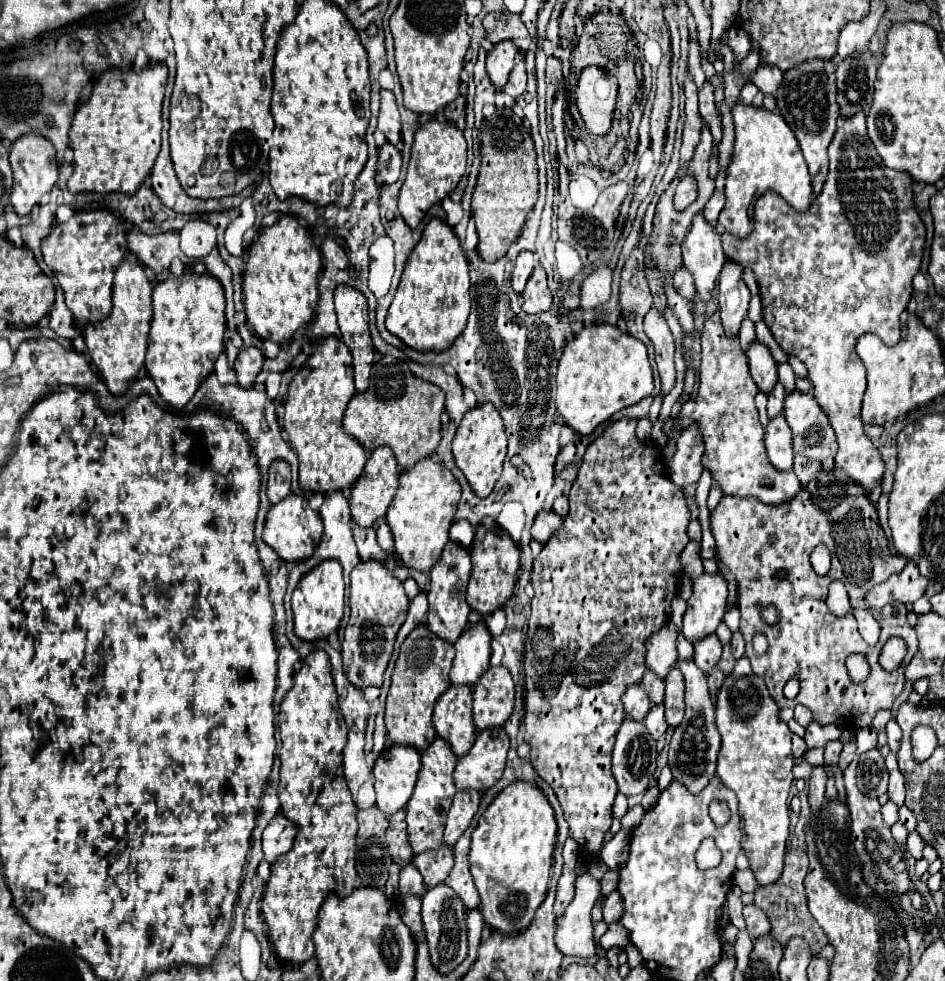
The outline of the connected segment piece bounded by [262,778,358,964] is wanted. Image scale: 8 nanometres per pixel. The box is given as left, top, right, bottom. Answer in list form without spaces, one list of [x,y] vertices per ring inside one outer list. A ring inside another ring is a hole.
[[[334,778],[332,782],[326,782],[316,804],[312,810],[312,824],[298,830],[294,848],[288,854],[282,854],[278,862],[272,864],[272,876],[266,884],[266,892],[262,896],[262,916],[268,926],[268,938],[274,948],[274,954],[292,964],[304,964],[314,956],[314,942],[312,942],[312,932],[316,926],[316,914],[320,910],[320,904],[326,900],[326,896],[336,894],[340,898],[348,896],[354,892],[356,884],[356,860],[354,860],[354,850],[356,850],[356,804],[352,800],[352,794],[346,786],[344,778]]]

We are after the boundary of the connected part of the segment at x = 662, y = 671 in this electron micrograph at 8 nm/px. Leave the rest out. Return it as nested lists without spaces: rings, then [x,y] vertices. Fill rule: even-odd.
[[[668,620],[666,626],[662,626],[646,640],[646,666],[660,678],[664,678],[670,668],[676,666],[676,636],[678,628]]]

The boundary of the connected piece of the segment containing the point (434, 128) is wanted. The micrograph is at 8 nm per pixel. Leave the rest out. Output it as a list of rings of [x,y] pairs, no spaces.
[[[430,120],[428,124],[420,126],[420,130],[414,136],[408,174],[406,174],[406,180],[400,190],[400,198],[398,198],[398,210],[404,218],[404,222],[410,228],[416,228],[420,224],[420,220],[424,218],[426,210],[430,210],[434,204],[442,202],[446,196],[450,196],[454,192],[454,188],[462,180],[464,172],[466,172],[464,134],[450,122]]]

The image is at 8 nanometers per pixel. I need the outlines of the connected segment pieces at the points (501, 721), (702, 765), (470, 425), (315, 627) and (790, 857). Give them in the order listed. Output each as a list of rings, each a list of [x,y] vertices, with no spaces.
[[[490,666],[474,686],[476,730],[504,726],[514,710],[514,682],[504,666]]]
[[[692,658],[678,660],[678,668],[686,682],[686,716],[682,724],[674,730],[670,750],[668,750],[668,766],[676,782],[684,784],[692,794],[700,794],[702,788],[708,786],[712,776],[716,774],[716,756],[720,750],[720,734],[714,726],[714,702],[708,690],[706,674],[694,664]]]
[[[492,404],[476,406],[474,410],[470,410],[464,416],[462,424],[456,430],[454,442],[452,442],[452,454],[454,454],[456,466],[464,472],[474,494],[478,494],[480,498],[486,498],[502,474],[502,462],[506,456],[504,424],[502,424],[502,418]]]
[[[326,560],[318,564],[312,572],[308,572],[292,594],[292,612],[294,612],[294,634],[300,640],[306,642],[322,640],[328,638],[332,632],[336,632],[344,618],[342,566],[338,566],[338,562],[334,560]]]
[[[790,848],[786,852],[786,862],[784,862],[782,876],[774,884],[758,886],[756,892],[754,892],[754,902],[766,912],[766,916],[768,916],[768,920],[772,924],[772,936],[782,946],[786,946],[786,942],[792,936],[802,936],[810,944],[810,952],[818,954],[828,944],[828,936],[818,926],[814,916],[808,912],[806,892],[804,892],[804,878],[806,878],[806,874],[808,874],[808,856],[806,856],[806,852],[800,850],[800,848]]]

